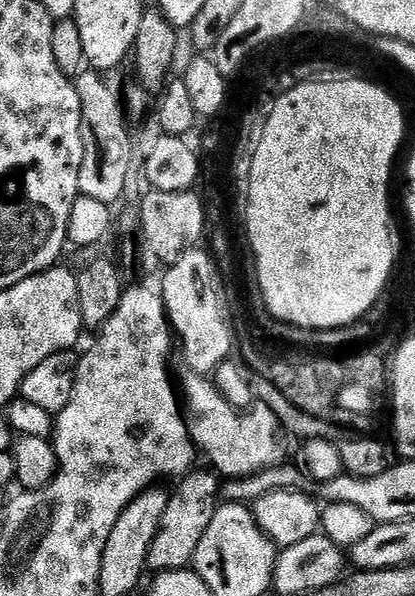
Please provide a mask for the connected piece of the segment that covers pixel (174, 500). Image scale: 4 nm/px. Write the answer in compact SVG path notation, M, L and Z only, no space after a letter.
M192 469L176 485L180 486L176 488L175 494L173 490L168 497L161 528L147 553L148 571L186 570L194 563L197 544L201 544L201 536L205 536L205 528L209 528L215 509L221 504L220 475L210 469L199 469Z

